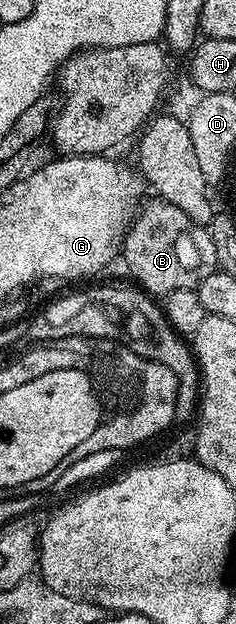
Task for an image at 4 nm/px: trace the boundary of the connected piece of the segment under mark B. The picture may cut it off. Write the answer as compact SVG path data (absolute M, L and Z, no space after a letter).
M163 200L155 201L145 201L139 207L124 237L122 262L124 258L129 272L137 278L133 279L149 295L163 296L178 288L195 290L217 265L212 235L203 225L191 222L182 208Z

